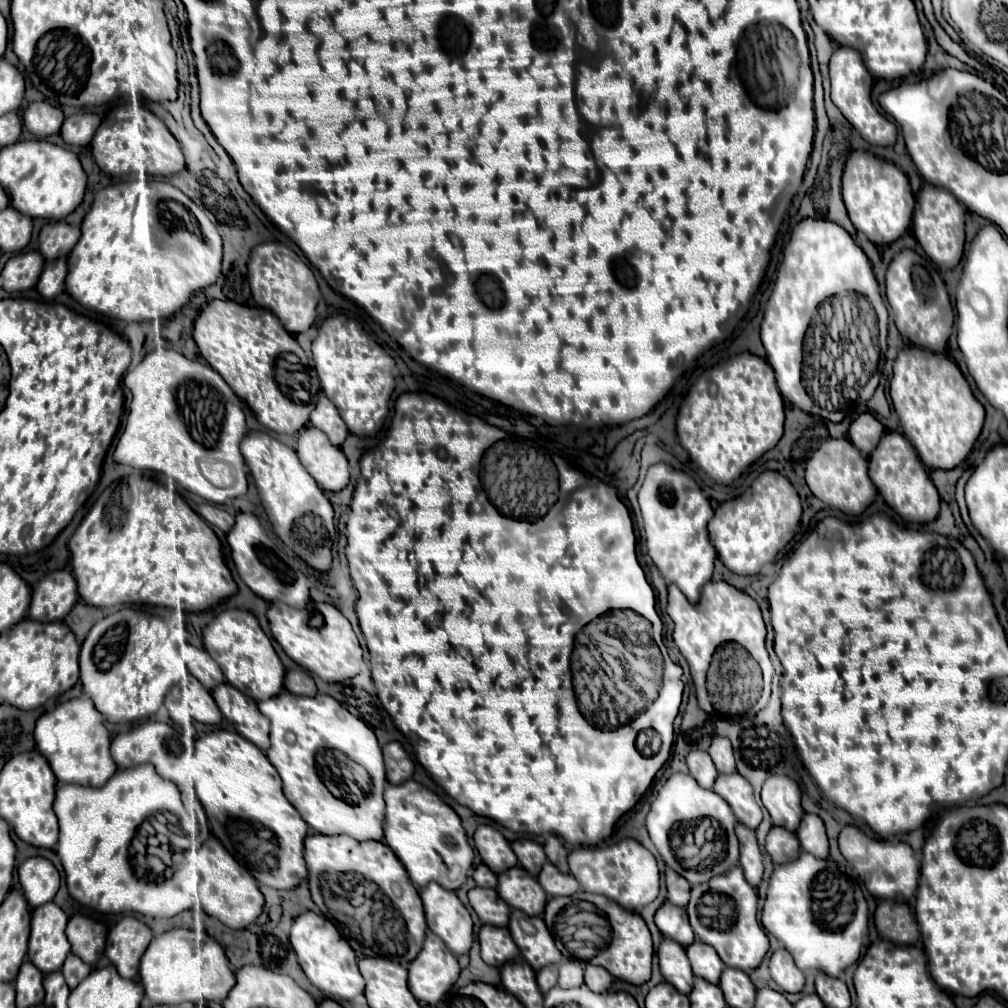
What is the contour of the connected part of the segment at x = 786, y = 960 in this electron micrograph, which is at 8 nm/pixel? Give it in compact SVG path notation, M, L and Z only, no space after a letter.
M785 948L773 952L769 960L769 972L783 992L799 992L805 984L805 978L801 978L803 972L795 966L791 954Z

